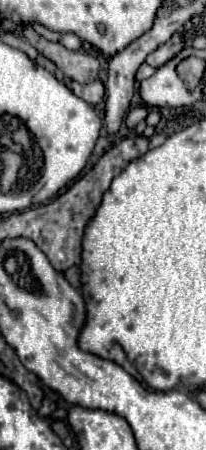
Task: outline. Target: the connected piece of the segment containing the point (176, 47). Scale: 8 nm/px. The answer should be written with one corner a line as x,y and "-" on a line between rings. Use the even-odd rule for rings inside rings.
175,33
167,43
163,43
157,51
153,51
153,53
147,57
147,63
149,63
151,67
161,67
161,65
165,65
169,59
173,59
181,49
183,49
183,37

